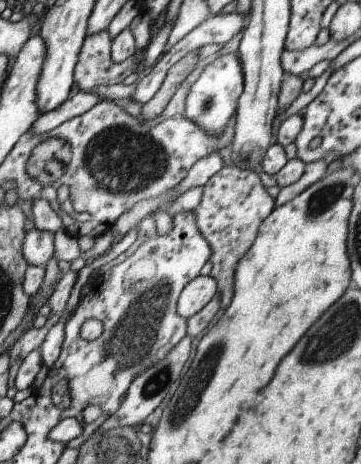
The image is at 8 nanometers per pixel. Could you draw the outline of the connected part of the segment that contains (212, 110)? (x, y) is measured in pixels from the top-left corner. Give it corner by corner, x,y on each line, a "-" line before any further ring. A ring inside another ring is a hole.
228,53
212,61
200,73
200,77
189,87
188,95
184,102
183,117
198,125
210,137
218,137
224,127
228,125
230,117
235,114
237,101
243,88
242,67
236,54

